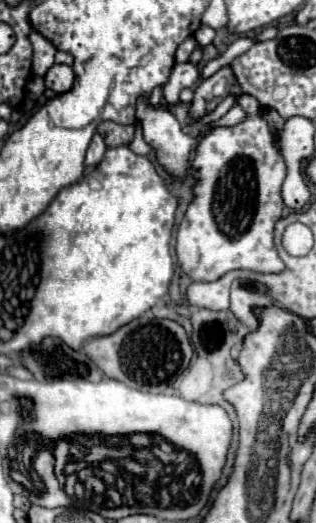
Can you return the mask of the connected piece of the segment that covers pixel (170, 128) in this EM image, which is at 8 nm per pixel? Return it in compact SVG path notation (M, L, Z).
M143 100L137 104L137 120L143 126L143 138L149 146L153 146L159 164L171 176L185 180L189 170L189 154L197 142L197 136L185 134L171 110L163 106L153 108Z

